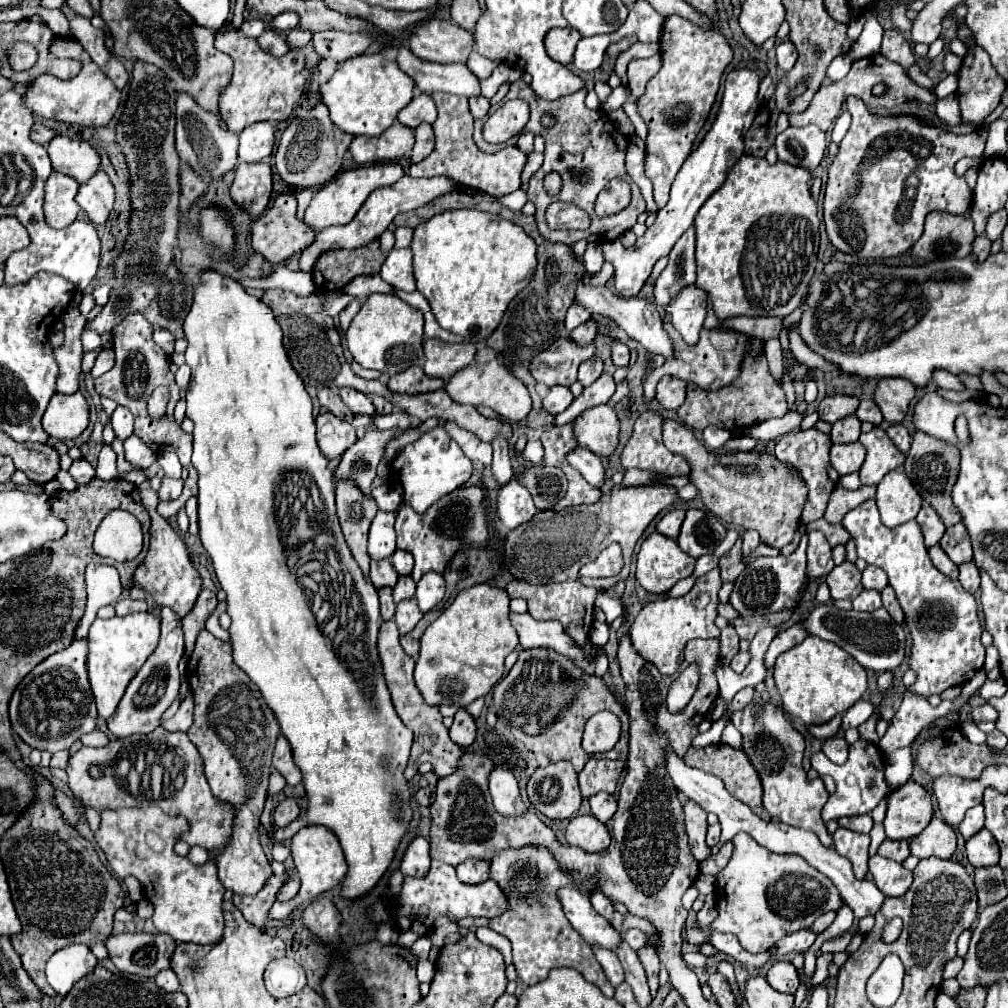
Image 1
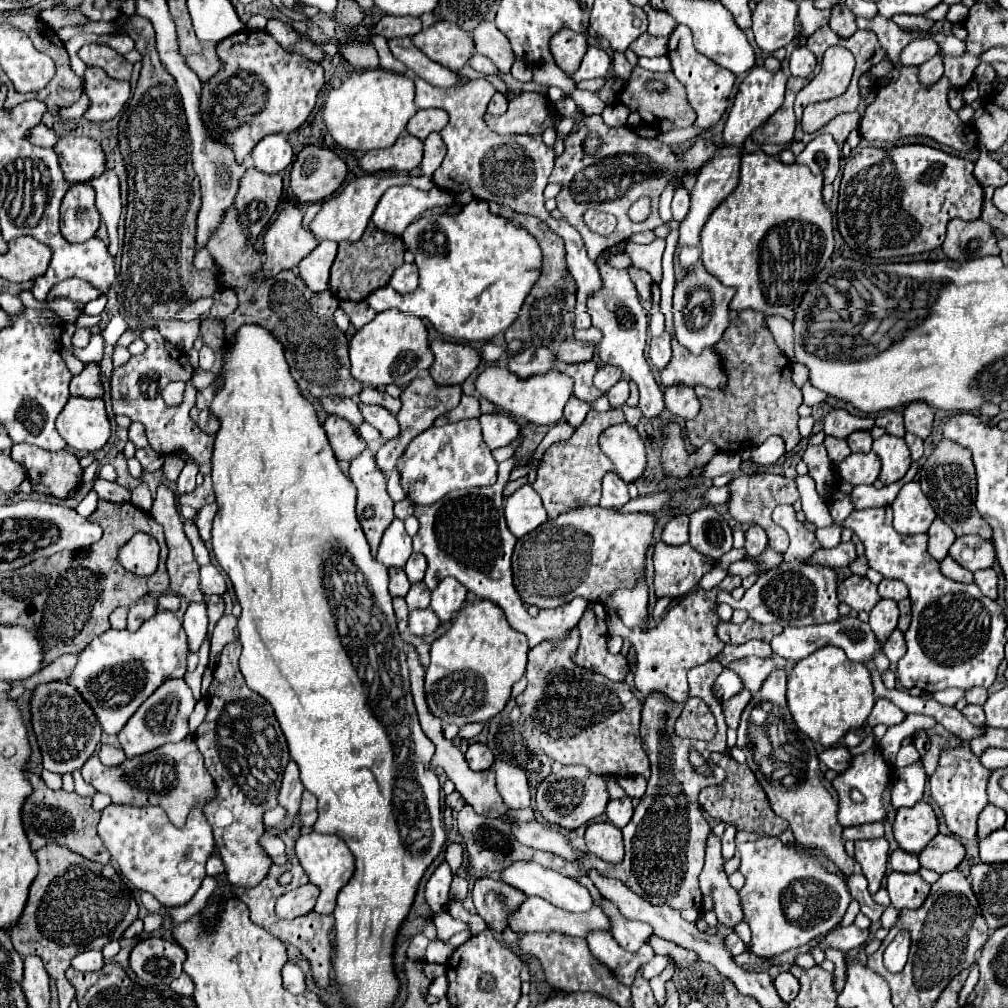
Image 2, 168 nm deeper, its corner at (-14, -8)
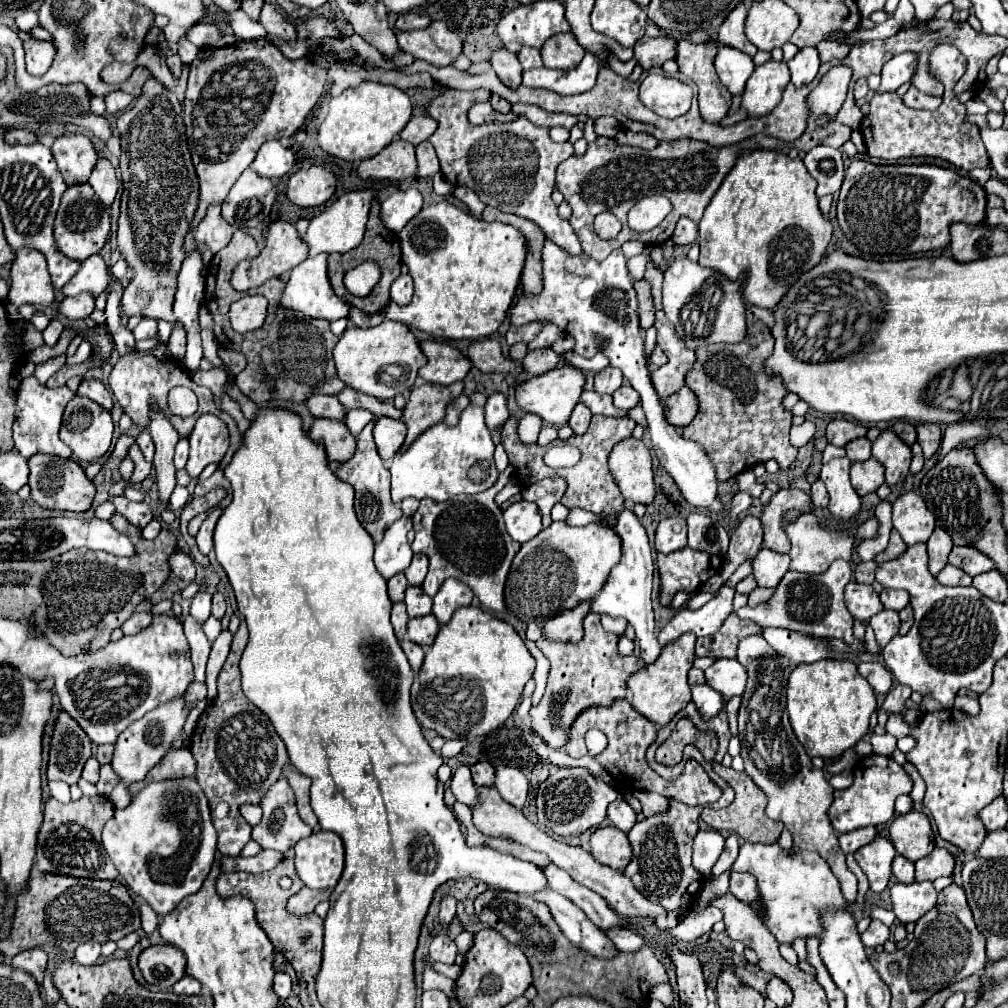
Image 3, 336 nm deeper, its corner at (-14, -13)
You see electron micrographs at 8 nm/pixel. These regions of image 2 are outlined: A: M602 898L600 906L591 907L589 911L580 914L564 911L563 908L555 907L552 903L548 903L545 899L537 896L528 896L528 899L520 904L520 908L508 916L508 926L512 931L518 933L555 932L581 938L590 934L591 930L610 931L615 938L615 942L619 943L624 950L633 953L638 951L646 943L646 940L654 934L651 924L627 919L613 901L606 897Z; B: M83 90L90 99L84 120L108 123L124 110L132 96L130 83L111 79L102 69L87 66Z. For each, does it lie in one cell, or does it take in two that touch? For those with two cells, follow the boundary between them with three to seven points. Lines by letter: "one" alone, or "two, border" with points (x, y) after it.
A: two, border (600, 905), (609, 918), (610, 930)
B: one

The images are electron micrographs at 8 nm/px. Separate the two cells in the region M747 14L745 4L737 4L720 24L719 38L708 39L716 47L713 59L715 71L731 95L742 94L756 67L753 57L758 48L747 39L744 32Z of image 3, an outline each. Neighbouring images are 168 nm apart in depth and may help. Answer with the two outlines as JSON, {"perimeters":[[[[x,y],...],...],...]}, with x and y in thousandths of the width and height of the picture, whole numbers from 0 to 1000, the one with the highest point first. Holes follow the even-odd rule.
{"perimeters":[[[[738,3],[731,4],[729,9],[722,13],[722,16],[714,24],[713,42],[726,48],[732,48],[738,54],[749,57],[752,48],[750,48],[739,35],[739,21],[742,10]]],[[[703,38],[702,41],[710,47],[707,64],[715,82],[725,91],[725,94],[735,94],[741,79],[749,70],[747,57],[738,54],[732,48],[716,44],[713,39]]]]}

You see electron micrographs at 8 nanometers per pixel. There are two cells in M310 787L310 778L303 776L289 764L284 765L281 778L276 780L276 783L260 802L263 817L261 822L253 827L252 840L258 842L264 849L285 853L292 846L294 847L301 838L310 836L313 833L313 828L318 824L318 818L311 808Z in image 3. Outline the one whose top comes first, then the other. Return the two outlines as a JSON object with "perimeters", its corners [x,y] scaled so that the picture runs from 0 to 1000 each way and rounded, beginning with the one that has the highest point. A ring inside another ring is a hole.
{"perimeters":[[[[282,759],[280,769],[285,772],[291,787],[294,791],[294,799],[296,808],[301,813],[301,816],[306,817],[308,821],[313,821],[315,817],[315,812],[313,810],[308,797],[308,781],[309,774],[305,770],[301,770],[294,762]]],[[[279,769],[279,772],[274,774],[274,777],[266,784],[264,790],[258,796],[258,801],[261,811],[259,815],[251,820],[249,830],[262,842],[283,846],[290,839],[292,840],[299,831],[305,831],[311,826],[311,822],[299,813],[296,808],[293,787],[291,787],[291,783],[289,783],[287,775],[282,769]]]]}

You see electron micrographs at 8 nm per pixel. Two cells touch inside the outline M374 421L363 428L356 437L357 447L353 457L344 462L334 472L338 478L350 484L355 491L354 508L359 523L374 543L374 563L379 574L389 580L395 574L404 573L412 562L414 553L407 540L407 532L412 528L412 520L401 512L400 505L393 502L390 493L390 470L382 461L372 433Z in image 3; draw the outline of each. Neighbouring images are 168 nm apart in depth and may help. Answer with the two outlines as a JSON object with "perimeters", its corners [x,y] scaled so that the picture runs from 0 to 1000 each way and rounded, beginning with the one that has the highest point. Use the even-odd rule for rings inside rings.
{"perimeters":[[[[368,418],[364,424],[360,425],[358,431],[353,434],[354,443],[350,453],[342,457],[331,469],[351,484],[351,504],[354,515],[368,531],[371,541],[374,541],[378,538],[384,524],[399,514],[401,510],[398,508],[397,501],[390,498],[388,494],[387,466],[381,462],[378,451],[376,451],[369,430],[370,424],[371,418]]],[[[401,511],[384,524],[378,538],[371,541],[372,563],[383,575],[401,568],[409,558],[411,549],[403,534],[408,524],[408,514]]]]}

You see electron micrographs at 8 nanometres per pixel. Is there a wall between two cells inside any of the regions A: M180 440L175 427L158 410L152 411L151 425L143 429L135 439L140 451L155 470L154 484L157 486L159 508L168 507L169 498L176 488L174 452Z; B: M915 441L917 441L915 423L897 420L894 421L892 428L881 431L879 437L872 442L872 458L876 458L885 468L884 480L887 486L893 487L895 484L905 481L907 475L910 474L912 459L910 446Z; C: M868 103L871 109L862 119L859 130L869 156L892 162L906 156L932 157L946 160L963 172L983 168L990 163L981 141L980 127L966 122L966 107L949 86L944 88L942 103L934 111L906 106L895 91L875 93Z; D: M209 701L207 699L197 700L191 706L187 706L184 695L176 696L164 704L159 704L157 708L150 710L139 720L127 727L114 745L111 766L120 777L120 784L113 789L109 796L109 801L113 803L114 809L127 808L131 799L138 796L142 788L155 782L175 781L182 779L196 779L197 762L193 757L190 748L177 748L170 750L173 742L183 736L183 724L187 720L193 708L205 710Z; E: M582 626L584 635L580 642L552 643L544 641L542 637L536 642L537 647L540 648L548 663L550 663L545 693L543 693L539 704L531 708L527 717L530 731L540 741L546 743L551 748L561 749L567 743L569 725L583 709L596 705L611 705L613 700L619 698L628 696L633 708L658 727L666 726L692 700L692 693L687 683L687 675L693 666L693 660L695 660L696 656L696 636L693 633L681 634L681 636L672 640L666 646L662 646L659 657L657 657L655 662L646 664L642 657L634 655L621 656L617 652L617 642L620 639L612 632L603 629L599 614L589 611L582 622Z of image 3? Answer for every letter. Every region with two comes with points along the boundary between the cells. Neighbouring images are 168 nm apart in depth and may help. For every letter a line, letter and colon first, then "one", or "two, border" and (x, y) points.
A: two, border (148, 429), (154, 447), (152, 461)
B: two, border (891, 428), (900, 438), (909, 447)
C: one
D: two, border (169, 749), (142, 779), (132, 781), (127, 786), (127, 794), (131, 798)
E: two, border (646, 664), (626, 680), (628, 695)

